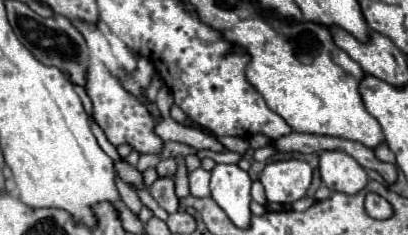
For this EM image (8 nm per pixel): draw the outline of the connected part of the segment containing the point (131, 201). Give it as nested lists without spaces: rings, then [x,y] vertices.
[[[117,177],[117,187],[119,187],[119,193],[121,193],[121,197],[123,197],[123,201],[125,201],[125,205],[137,215],[139,213],[139,209],[143,207],[143,203],[141,203],[141,199],[139,199],[139,195],[127,185],[127,183],[121,183],[121,179]]]

